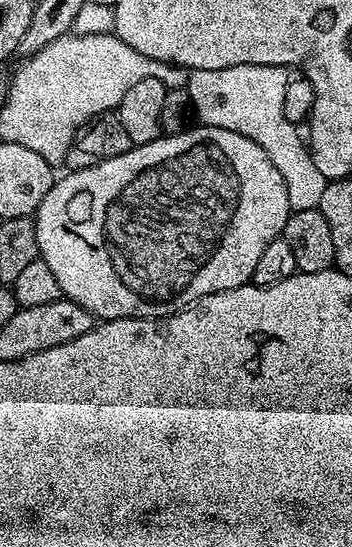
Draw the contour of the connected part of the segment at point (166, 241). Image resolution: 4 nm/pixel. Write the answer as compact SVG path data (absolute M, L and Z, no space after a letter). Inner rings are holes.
M187 127L181 133L163 135L152 143L135 145L124 151L124 155L116 155L116 159L104 159L92 167L72 169L65 175L67 177L59 176L55 180L48 195L44 195L37 213L33 214L38 256L48 263L52 275L56 275L63 298L80 303L80 307L102 321L115 321L121 317L168 317L193 305L201 297L251 284L250 276L252 271L256 271L261 253L268 248L268 243L272 243L272 239L282 235L282 228L288 223L292 212L284 175L280 175L272 159L268 159L268 151L252 143L252 139L244 139L244 135L236 135L236 131L224 131L220 127Z

